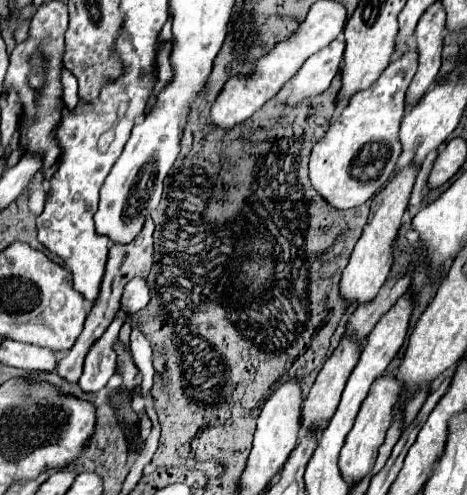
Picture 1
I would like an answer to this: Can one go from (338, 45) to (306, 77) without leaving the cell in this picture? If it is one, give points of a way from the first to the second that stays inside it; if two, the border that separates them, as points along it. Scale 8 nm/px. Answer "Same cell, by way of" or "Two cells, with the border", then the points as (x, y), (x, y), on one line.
Same cell, by way of (329, 55), (308, 72)

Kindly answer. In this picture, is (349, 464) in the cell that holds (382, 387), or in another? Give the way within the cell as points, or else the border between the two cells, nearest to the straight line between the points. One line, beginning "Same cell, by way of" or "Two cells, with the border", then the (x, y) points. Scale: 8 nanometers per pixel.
Same cell, by way of (374, 429), (352, 465)

